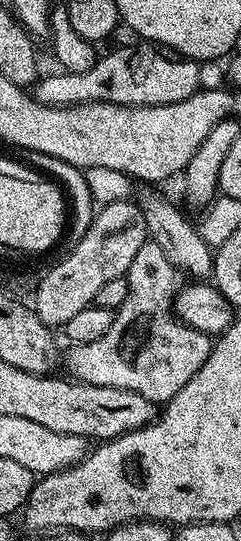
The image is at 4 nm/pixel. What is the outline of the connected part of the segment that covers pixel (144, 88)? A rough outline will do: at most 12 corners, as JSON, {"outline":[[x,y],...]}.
{"outline":[[150,43],[33,86],[52,107],[180,103],[199,62]]}

